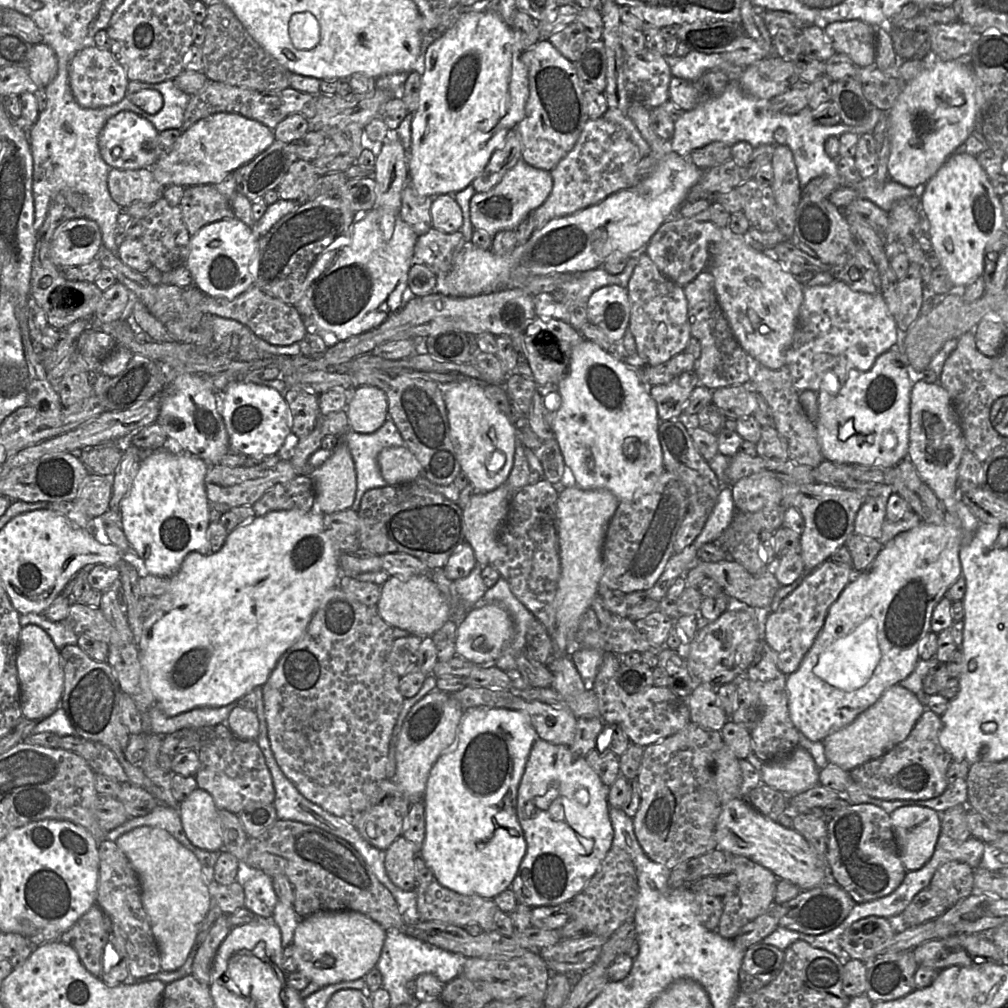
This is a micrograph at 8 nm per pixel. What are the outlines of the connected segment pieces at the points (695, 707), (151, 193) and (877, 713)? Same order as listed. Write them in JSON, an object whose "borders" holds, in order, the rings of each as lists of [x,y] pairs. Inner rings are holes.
{"borders":[[[[696,682],[686,700],[691,722],[702,728],[721,731],[728,721],[728,716],[719,705],[716,692],[709,686]]],[[[112,167],[107,184],[112,199],[123,210],[135,202],[153,205],[163,197],[165,189],[150,168],[122,170]]],[[[900,684],[889,687],[876,703],[862,712],[852,723],[823,740],[828,763],[836,764],[850,772],[865,762],[882,756],[909,736],[925,710],[925,705],[912,691]]]]}

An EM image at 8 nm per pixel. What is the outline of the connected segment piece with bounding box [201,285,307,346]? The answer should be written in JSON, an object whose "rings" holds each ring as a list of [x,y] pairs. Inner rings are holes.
{"rings":[[[253,285],[233,299],[205,295],[201,302],[201,311],[206,315],[233,319],[247,326],[255,335],[267,342],[286,346],[300,342],[307,333],[304,320],[295,306],[284,303]]]}

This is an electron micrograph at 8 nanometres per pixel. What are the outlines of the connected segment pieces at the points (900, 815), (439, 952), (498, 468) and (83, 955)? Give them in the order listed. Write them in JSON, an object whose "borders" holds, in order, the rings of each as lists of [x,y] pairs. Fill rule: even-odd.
{"borders":[[[[904,806],[893,811],[890,819],[905,869],[920,869],[935,851],[942,832],[941,814],[924,806]]],[[[399,929],[386,931],[386,938],[376,967],[383,979],[383,988],[390,995],[391,1006],[414,1002],[414,996],[406,989],[406,984],[422,974],[435,975],[441,982],[448,983],[463,972],[467,958],[461,954],[449,952],[432,944],[406,935]]],[[[463,380],[459,382],[447,383],[444,386],[441,386],[441,390],[443,392],[443,398],[445,401],[447,414],[448,414],[448,421],[450,426],[450,438],[455,448],[455,451],[457,453],[461,470],[463,470],[463,472],[467,475],[470,483],[476,488],[477,492],[481,492],[481,493],[492,491],[507,481],[509,474],[511,472],[511,469],[513,467],[514,454],[515,454],[516,443],[517,443],[516,432],[510,419],[504,413],[502,413],[495,406],[495,404],[488,398],[483,388],[484,384],[488,384],[488,383],[479,383],[478,381]]],[[[96,903],[75,924],[59,936],[73,947],[83,966],[95,977],[103,973],[104,947],[112,933],[112,922]]]]}

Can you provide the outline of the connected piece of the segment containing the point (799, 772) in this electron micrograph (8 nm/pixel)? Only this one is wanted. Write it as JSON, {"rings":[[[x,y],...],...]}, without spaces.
{"rings":[[[801,746],[780,759],[763,763],[762,783],[787,797],[796,796],[820,784],[820,770],[812,755]]]}

